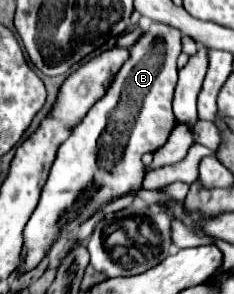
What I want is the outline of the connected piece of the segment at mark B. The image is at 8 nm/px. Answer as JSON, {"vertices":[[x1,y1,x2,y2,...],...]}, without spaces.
{"vertices":[[152,23,138,37,138,41,128,49,130,57,114,75,106,95,92,105,92,109,86,113,82,123,74,127,72,135,58,147,56,161,50,169,50,177,40,195,40,203,24,229,24,251,28,253,28,257,26,257,26,263,20,265,20,269,28,271,36,267,40,259,46,255,46,251,58,239,62,227,80,225,82,221,90,219,102,205,110,203,114,197,124,195,130,189,140,189,144,179,144,163,140,161,140,157,148,151,158,151,166,143,174,127,172,95,178,81,176,59,180,55,180,37,182,33,172,25]]}

